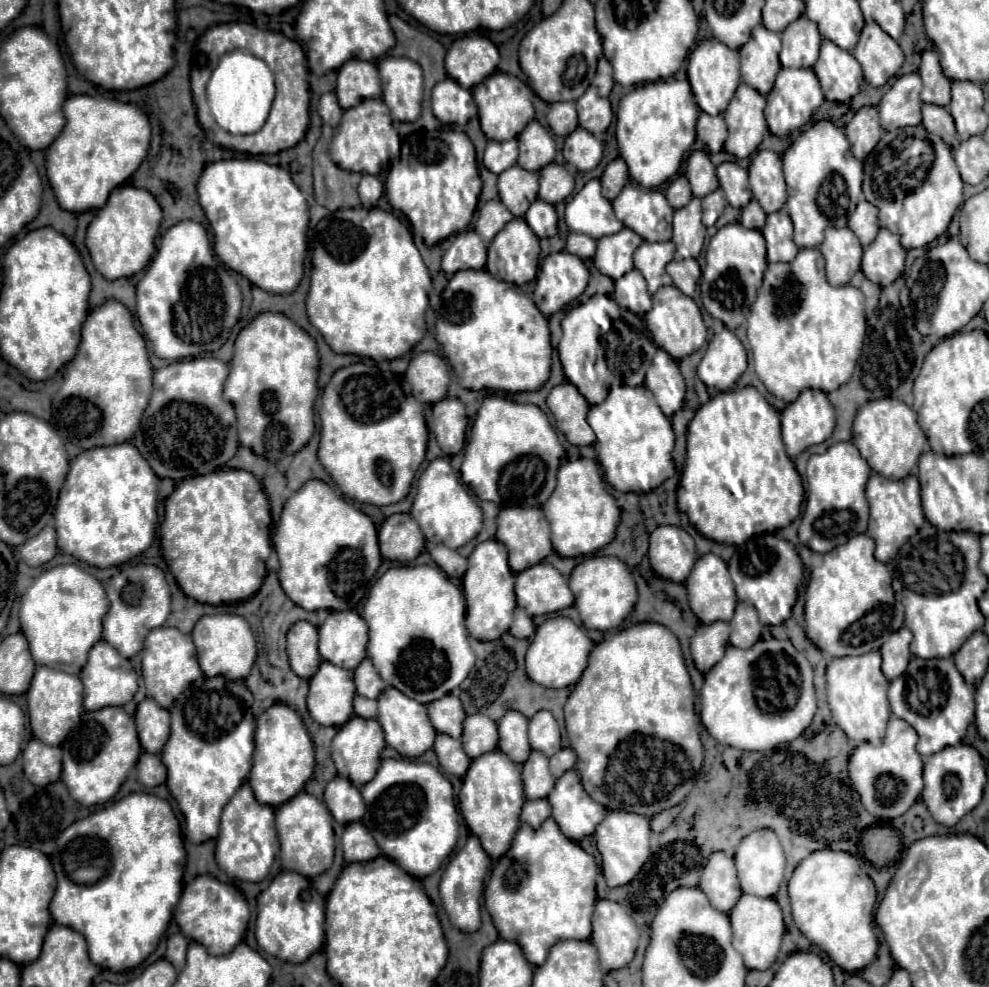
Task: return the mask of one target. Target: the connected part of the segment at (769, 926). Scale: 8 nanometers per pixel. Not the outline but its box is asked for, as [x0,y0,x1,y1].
[729,894,785,970]

